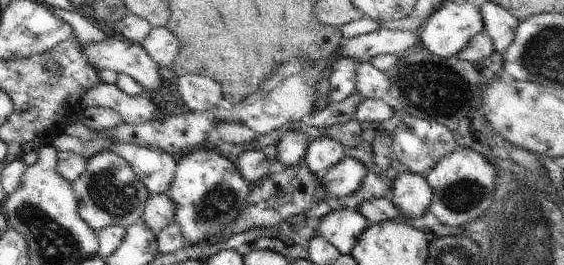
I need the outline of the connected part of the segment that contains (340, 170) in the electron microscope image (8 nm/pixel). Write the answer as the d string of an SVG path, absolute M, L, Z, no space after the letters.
M346 158L339 162L323 174L322 180L325 184L327 199L336 203L341 197L350 196L353 192L357 192L367 174L367 168L359 160Z

